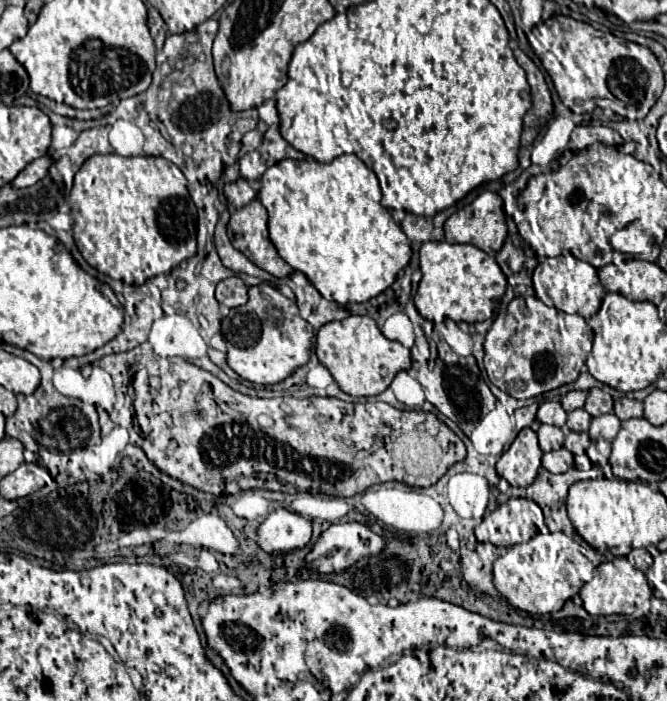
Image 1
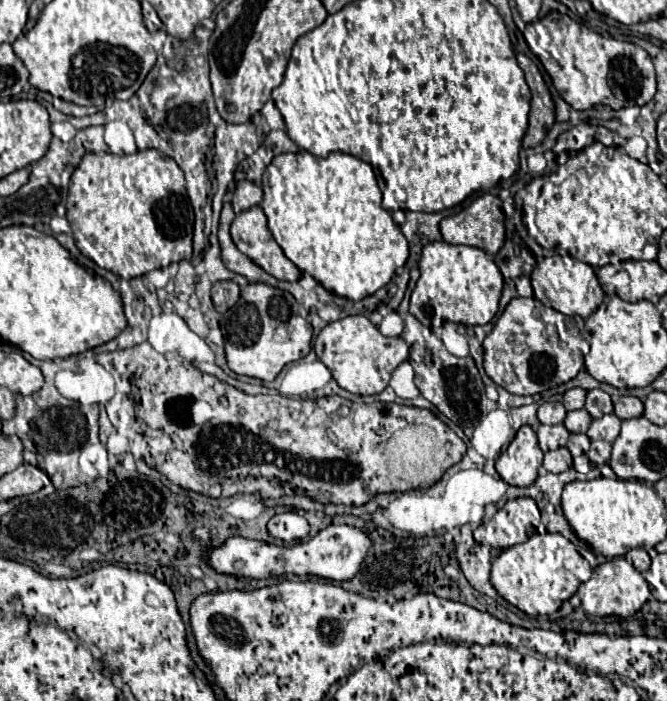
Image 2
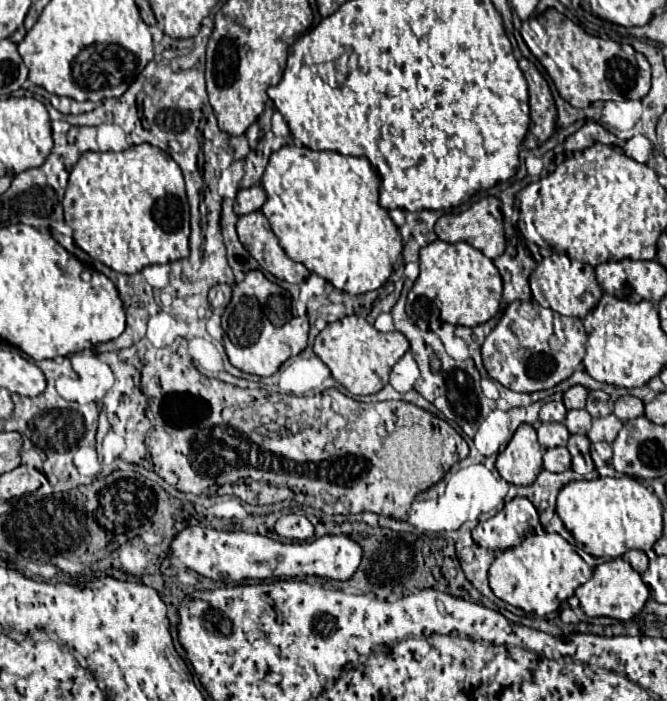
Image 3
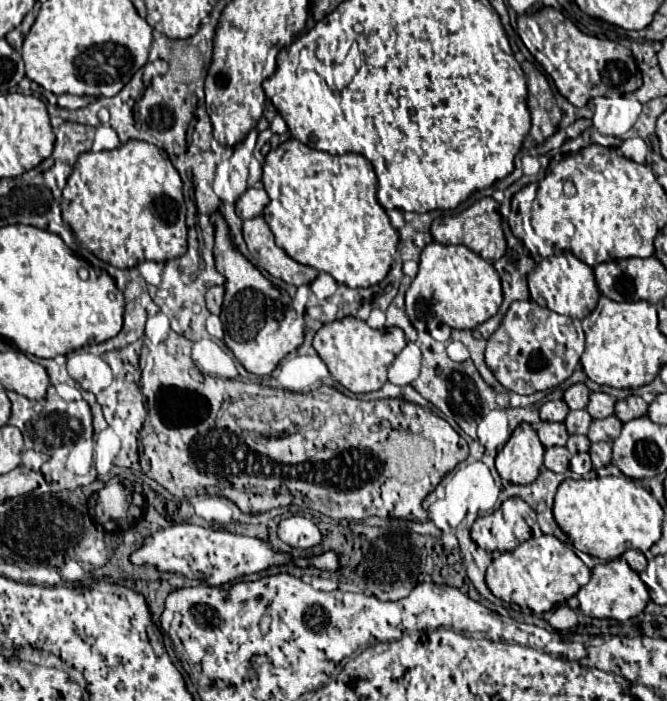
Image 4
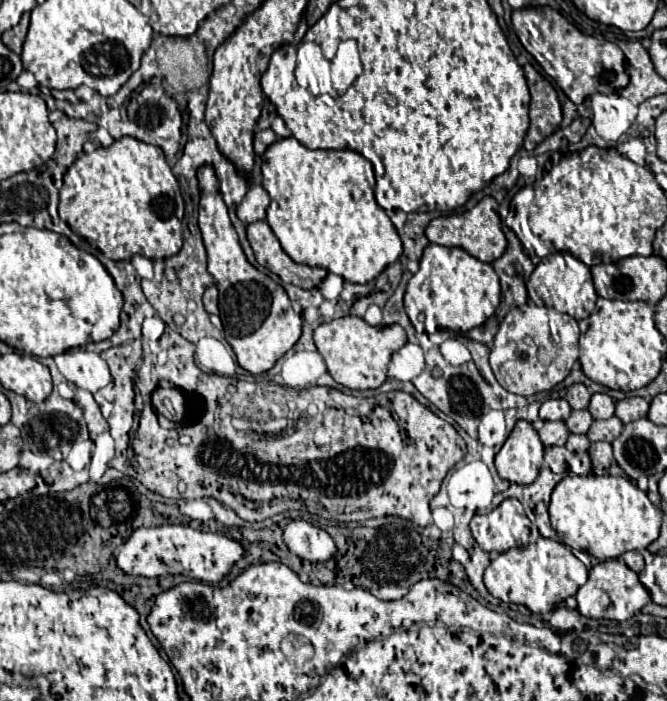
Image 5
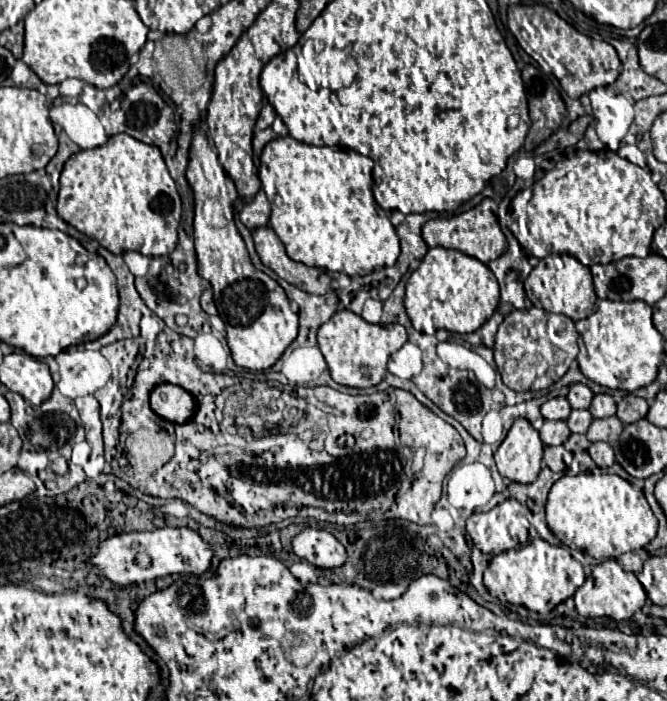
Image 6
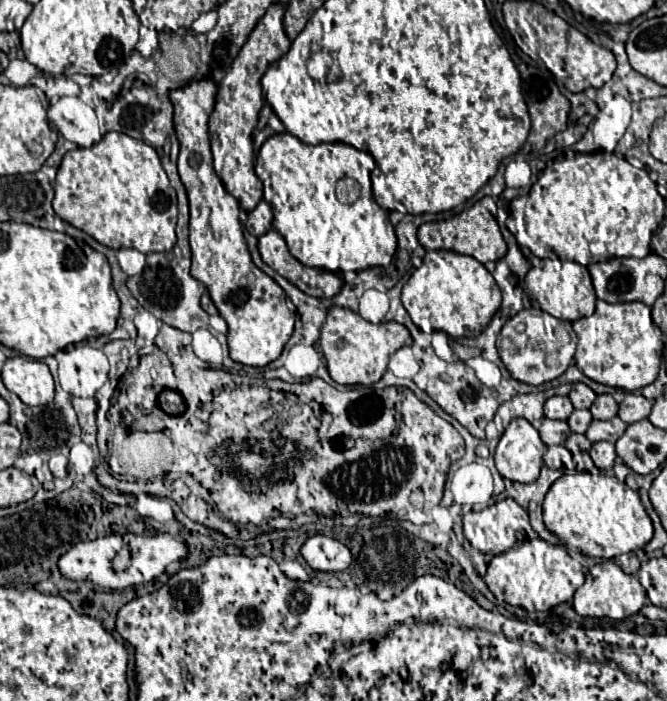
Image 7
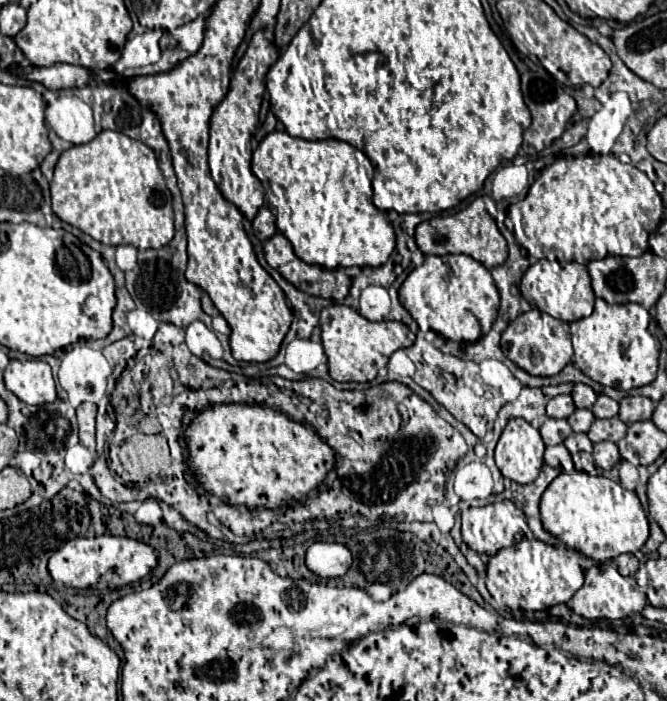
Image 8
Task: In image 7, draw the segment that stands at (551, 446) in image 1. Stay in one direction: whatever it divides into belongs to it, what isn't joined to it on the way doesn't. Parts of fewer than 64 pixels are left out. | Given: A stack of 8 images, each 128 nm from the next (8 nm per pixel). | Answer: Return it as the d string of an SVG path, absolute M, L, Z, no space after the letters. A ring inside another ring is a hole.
M544 418L542 426L540 426L540 436L544 444L564 444L566 438L570 436L570 426L564 420L548 420Z

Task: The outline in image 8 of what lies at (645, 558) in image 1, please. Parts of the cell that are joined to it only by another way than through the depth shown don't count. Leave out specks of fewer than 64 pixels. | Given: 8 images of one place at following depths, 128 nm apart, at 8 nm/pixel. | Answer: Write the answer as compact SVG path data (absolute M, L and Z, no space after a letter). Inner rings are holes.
M622 554L616 558L616 566L622 576L634 576L638 570L638 558L634 554Z

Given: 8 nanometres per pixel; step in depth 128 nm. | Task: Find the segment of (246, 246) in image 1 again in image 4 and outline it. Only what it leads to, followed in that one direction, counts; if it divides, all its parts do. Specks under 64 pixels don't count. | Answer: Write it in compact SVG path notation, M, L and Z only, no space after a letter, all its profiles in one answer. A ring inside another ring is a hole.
M262 216L244 220L242 232L244 232L246 246L256 262L256 266L266 270L270 276L280 278L292 286L310 284L318 276L318 272L314 268L298 264L282 248L276 246L274 234Z

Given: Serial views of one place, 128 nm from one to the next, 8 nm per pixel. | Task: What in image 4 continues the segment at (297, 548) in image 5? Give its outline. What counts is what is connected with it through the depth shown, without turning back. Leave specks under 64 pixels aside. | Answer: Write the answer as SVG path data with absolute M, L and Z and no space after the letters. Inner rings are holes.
M290 516L278 524L278 536L292 548L312 548L320 542L320 530L304 516Z

